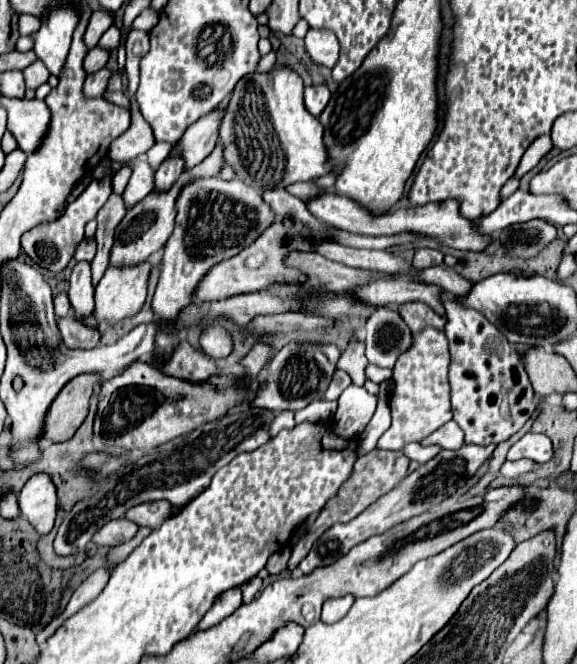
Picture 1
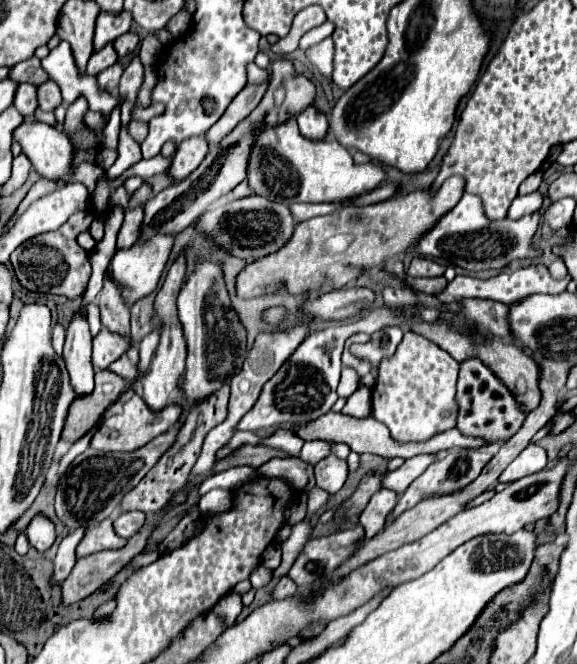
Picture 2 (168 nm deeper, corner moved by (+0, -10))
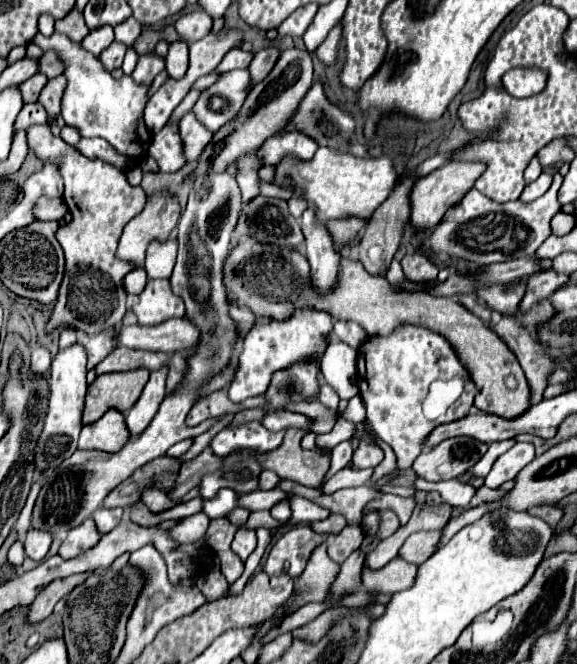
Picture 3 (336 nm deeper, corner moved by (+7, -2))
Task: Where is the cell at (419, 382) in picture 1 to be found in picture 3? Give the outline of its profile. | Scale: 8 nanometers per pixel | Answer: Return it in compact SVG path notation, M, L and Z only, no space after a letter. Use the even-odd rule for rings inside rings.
M402 324L388 336L368 336L358 350L362 350L362 358L358 362L356 378L360 398L366 406L366 418L372 424L374 432L392 446L396 454L396 468L406 470L424 450L426 438L436 426L464 418L470 412L478 388L476 384L468 384L464 394L448 410L448 414L430 422L422 414L422 400L428 392L430 382L444 378L444 372L466 372L450 342L428 328Z

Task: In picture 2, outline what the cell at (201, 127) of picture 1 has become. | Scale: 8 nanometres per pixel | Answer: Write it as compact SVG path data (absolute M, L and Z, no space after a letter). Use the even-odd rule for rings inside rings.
M267 82L265 84L259 84L259 86L245 86L235 98L233 102L229 104L229 108L225 110L225 114L217 120L217 124L213 124L209 128L209 132L205 134L207 142L213 146L213 144L219 144L221 138L225 138L241 120L245 120L253 110L255 106L261 102L263 94L267 90Z

